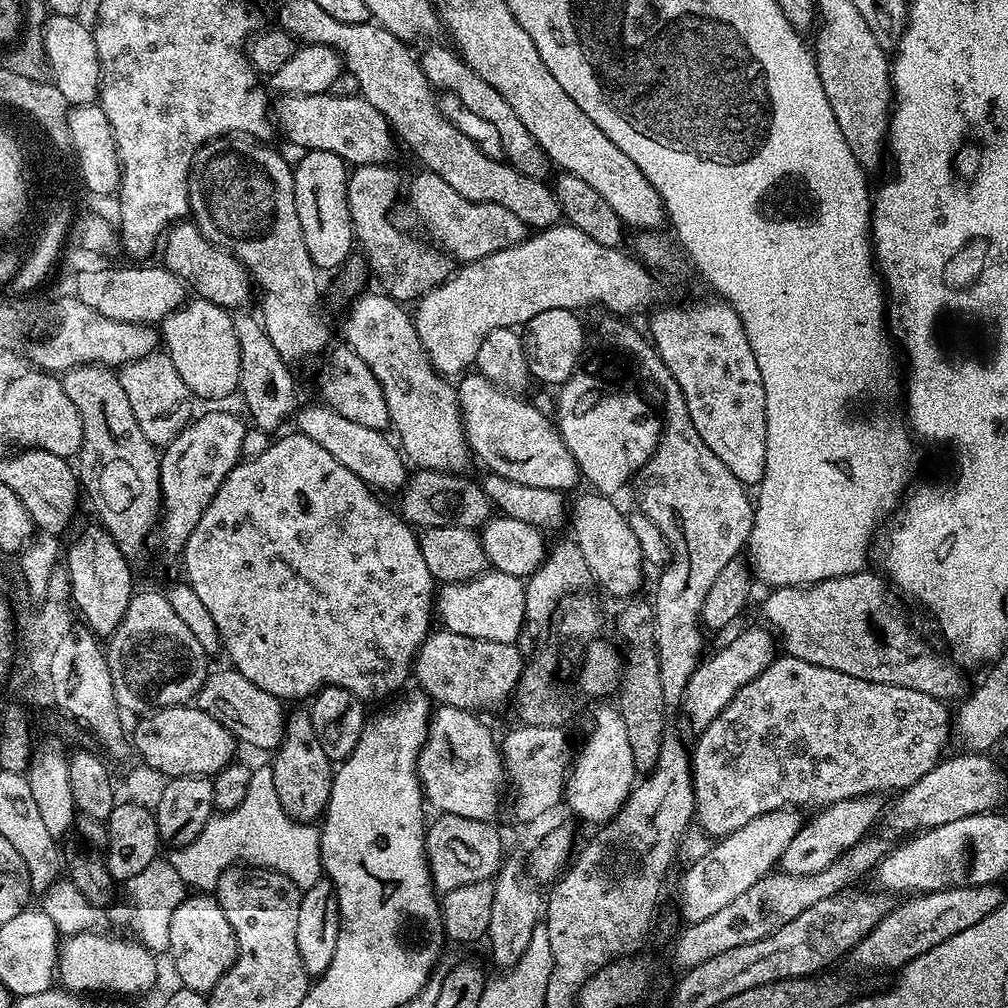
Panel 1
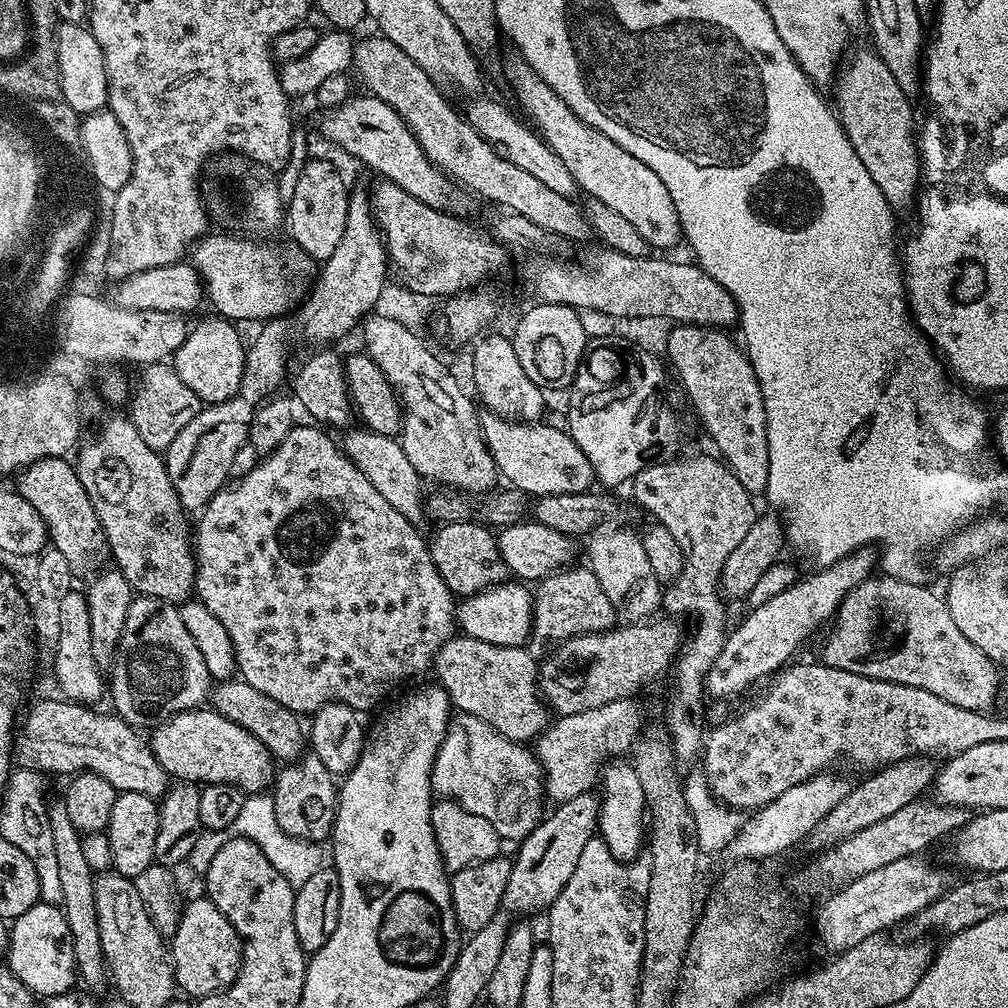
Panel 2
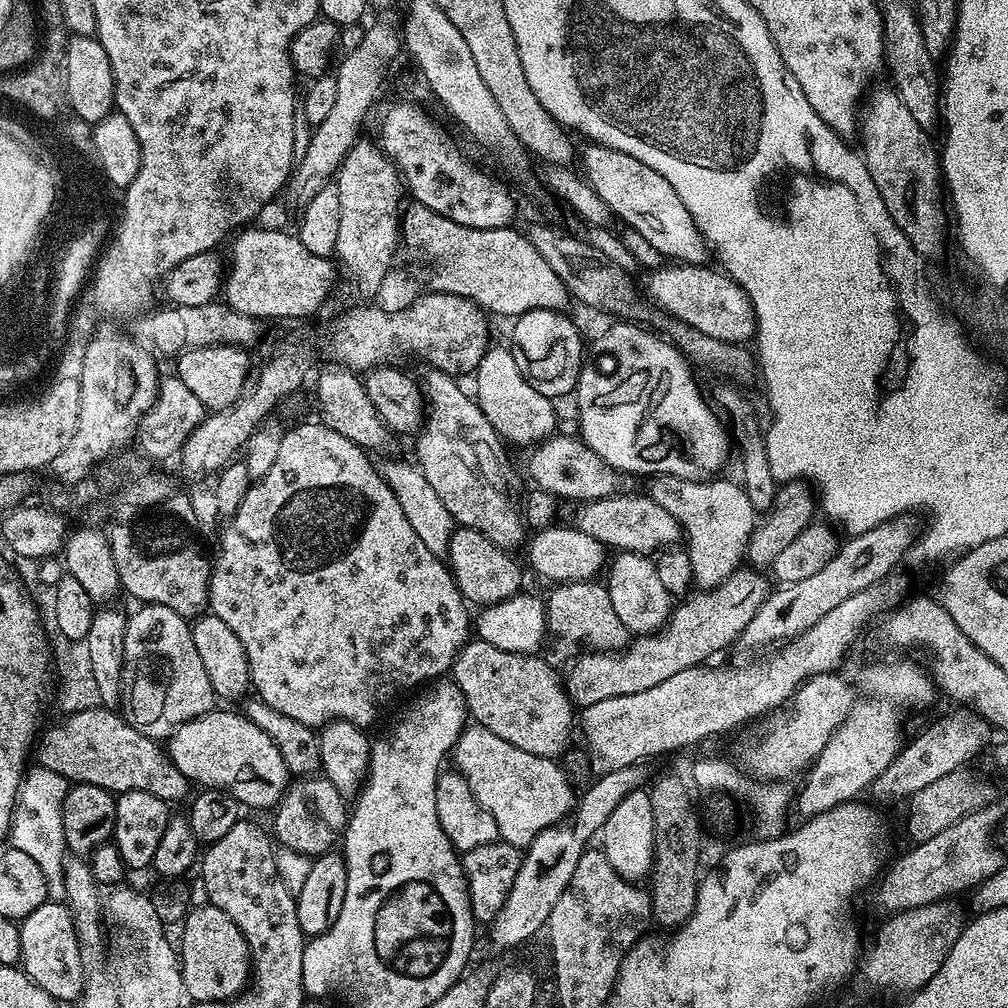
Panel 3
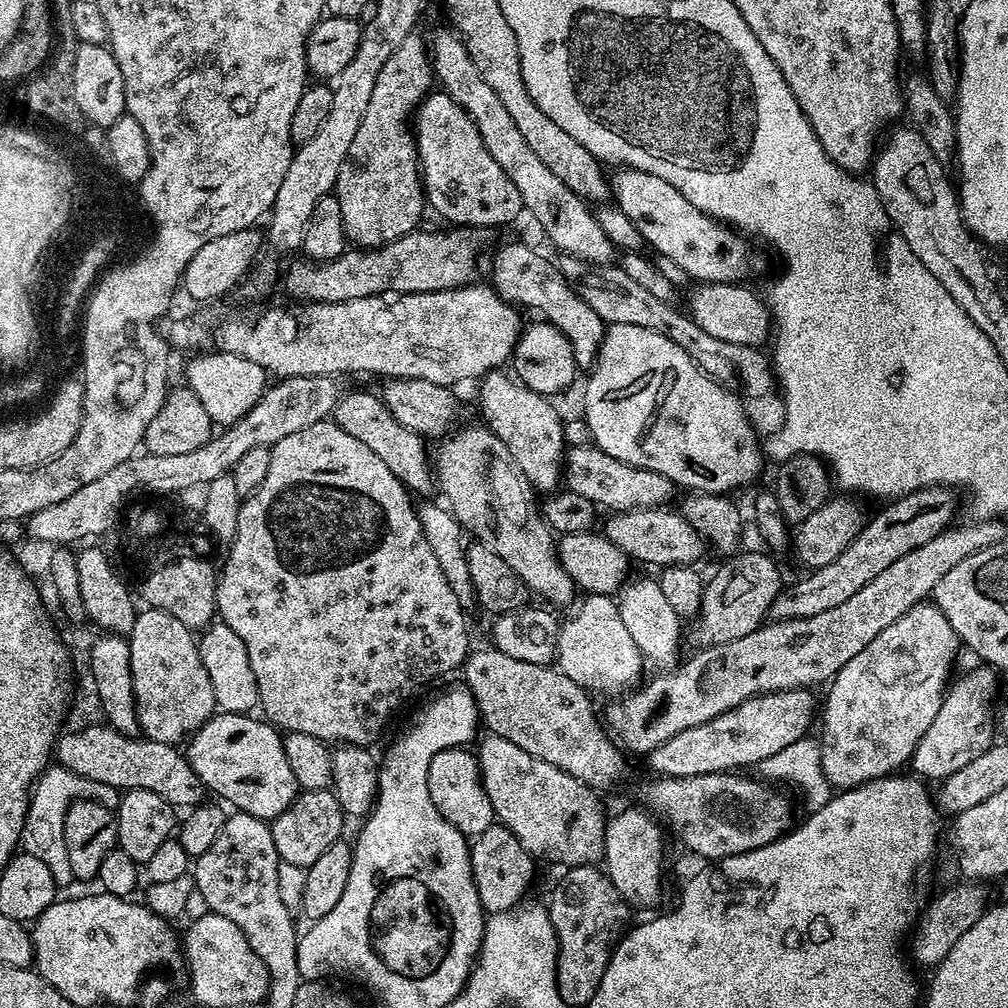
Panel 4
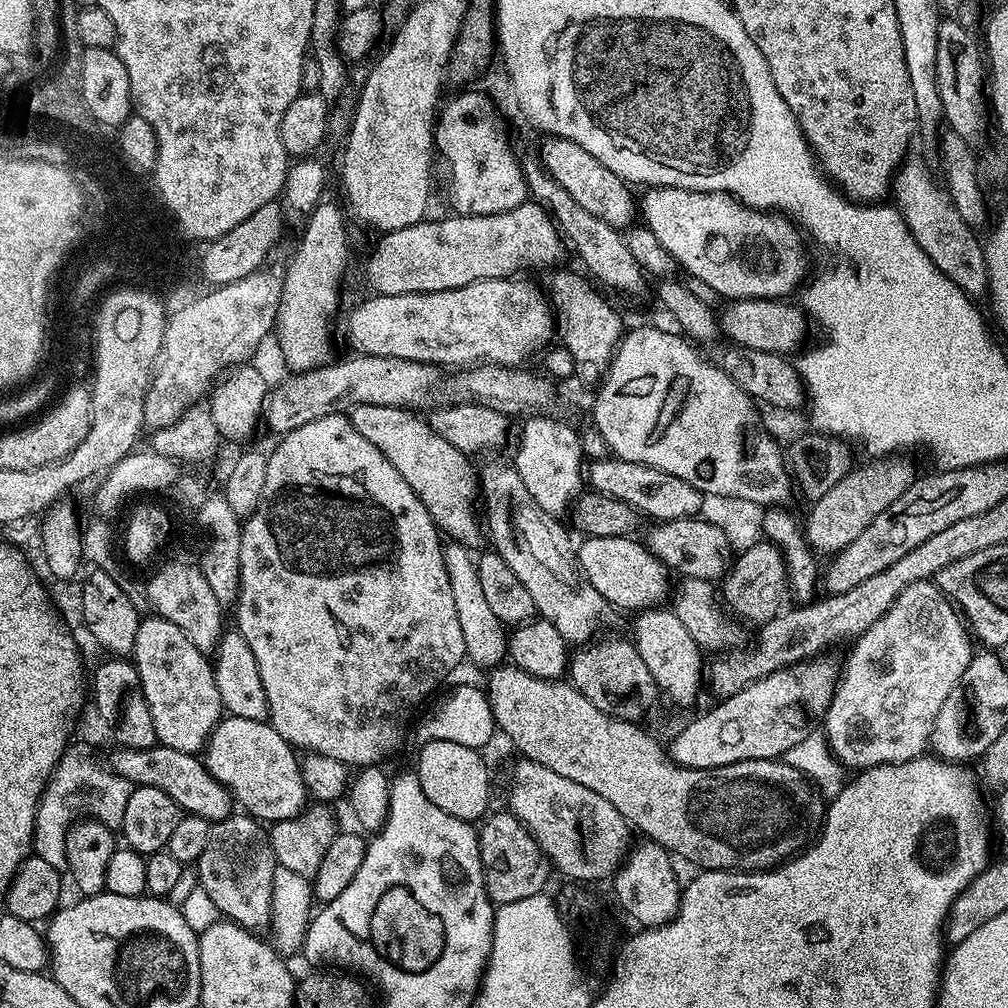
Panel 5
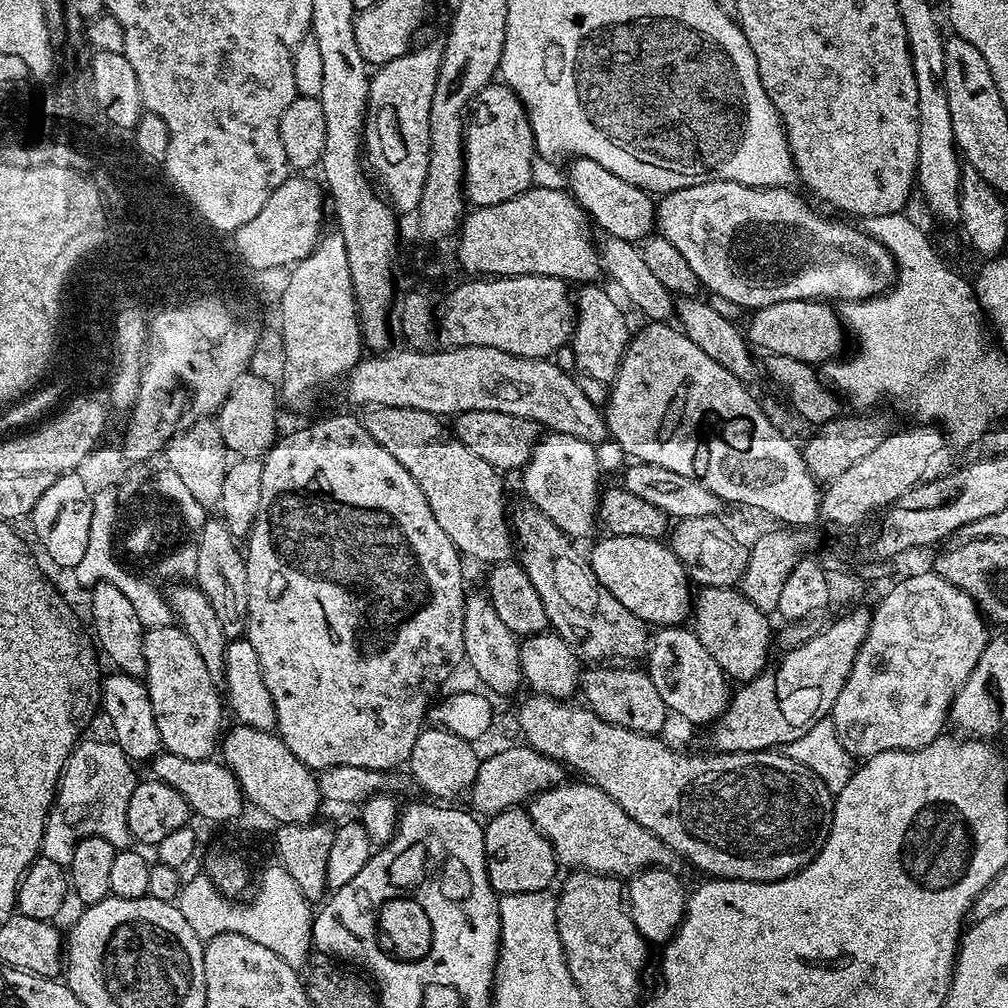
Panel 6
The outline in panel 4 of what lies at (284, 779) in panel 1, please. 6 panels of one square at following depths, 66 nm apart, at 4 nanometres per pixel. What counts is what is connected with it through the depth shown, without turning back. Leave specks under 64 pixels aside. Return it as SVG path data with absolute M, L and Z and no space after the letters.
M328 788L310 790L309 792L297 791L294 802L282 810L275 820L271 821L274 846L278 850L281 861L290 866L298 866L307 870L336 840L345 835L344 823L346 817L342 806L338 806L338 798Z

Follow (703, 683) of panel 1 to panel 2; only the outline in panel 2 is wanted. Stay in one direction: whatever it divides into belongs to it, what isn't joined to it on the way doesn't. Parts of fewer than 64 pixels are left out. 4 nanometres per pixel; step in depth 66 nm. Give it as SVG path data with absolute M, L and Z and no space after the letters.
M871 547L851 552L830 567L813 571L813 576L797 579L770 602L751 609L747 613L749 616L733 632L731 629L725 635L722 654L714 658L714 666L710 666L706 677L707 695L717 696L720 700L736 696L751 684L766 680L785 667L812 630L824 622L826 624L835 615L846 594L877 571L878 556L872 552L875 551Z

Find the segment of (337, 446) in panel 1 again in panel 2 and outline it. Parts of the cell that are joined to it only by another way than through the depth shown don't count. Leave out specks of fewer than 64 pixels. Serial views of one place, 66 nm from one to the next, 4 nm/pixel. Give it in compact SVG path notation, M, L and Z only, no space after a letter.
M365 428L357 429L351 429L344 434L346 435L344 440L342 439L344 453L358 466L362 474L370 479L378 494L381 494L394 510L412 524L421 525L421 521L426 518L426 498L424 489L422 490L424 480L404 454L401 441Z

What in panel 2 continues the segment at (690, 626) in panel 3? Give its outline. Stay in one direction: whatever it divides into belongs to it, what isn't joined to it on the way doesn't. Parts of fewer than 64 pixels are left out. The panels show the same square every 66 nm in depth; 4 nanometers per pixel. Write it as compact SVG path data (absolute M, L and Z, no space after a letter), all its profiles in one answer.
M664 616L664 619L647 622L634 622L626 627L617 626L605 632L592 632L590 635L578 635L572 639L561 641L557 648L545 661L537 667L537 684L540 694L548 704L549 709L560 716L582 713L592 710L608 702L629 699L648 682L664 675L675 663L675 656L683 644L684 634L680 632L680 622L677 619Z

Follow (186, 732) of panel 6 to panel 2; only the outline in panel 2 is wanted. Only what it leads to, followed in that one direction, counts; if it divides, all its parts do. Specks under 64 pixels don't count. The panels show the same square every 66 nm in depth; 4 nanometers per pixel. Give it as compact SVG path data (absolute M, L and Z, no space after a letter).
M142 595L133 599L130 614L126 614L126 626L122 629L122 638L118 642L110 675L110 696L112 692L115 715L137 730L151 729L155 725L163 724L171 716L201 707L209 699L210 689L214 684L212 675L206 670L206 662L202 662L198 645L194 643L194 638L190 638L186 626L182 626L179 607Z

